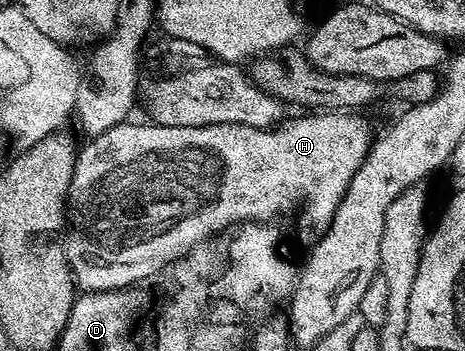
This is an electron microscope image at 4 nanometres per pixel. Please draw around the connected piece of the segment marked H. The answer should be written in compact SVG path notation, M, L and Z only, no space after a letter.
M307 112L304 118L295 118L284 121L278 126L272 126L269 130L261 128L249 128L245 124L213 124L212 126L194 126L193 128L181 128L180 126L157 126L146 124L138 126L135 120L128 120L109 128L109 132L101 132L101 136L90 139L87 147L78 151L75 159L75 171L67 197L67 228L65 231L65 245L67 259L71 265L71 275L75 277L76 287L80 291L92 294L102 290L124 290L143 284L146 278L159 274L168 269L180 258L187 257L196 248L202 247L206 238L214 234L222 235L230 231L236 224L244 222L270 222L278 219L278 214L287 214L290 210L299 210L299 234L303 238L318 240L323 237L329 228L353 176L367 154L371 151L373 134L371 126L355 112Z

